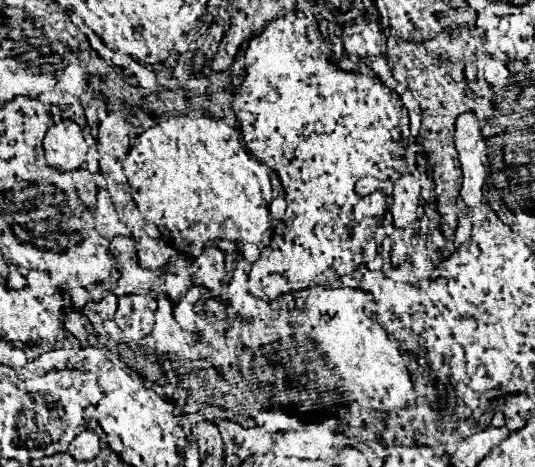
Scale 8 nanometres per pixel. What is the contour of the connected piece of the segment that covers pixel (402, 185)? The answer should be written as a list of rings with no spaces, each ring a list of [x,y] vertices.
[[[413,173],[401,175],[393,187],[393,201],[391,201],[391,213],[399,229],[411,225],[417,219],[415,213],[419,207],[419,199],[421,199],[419,179]]]

